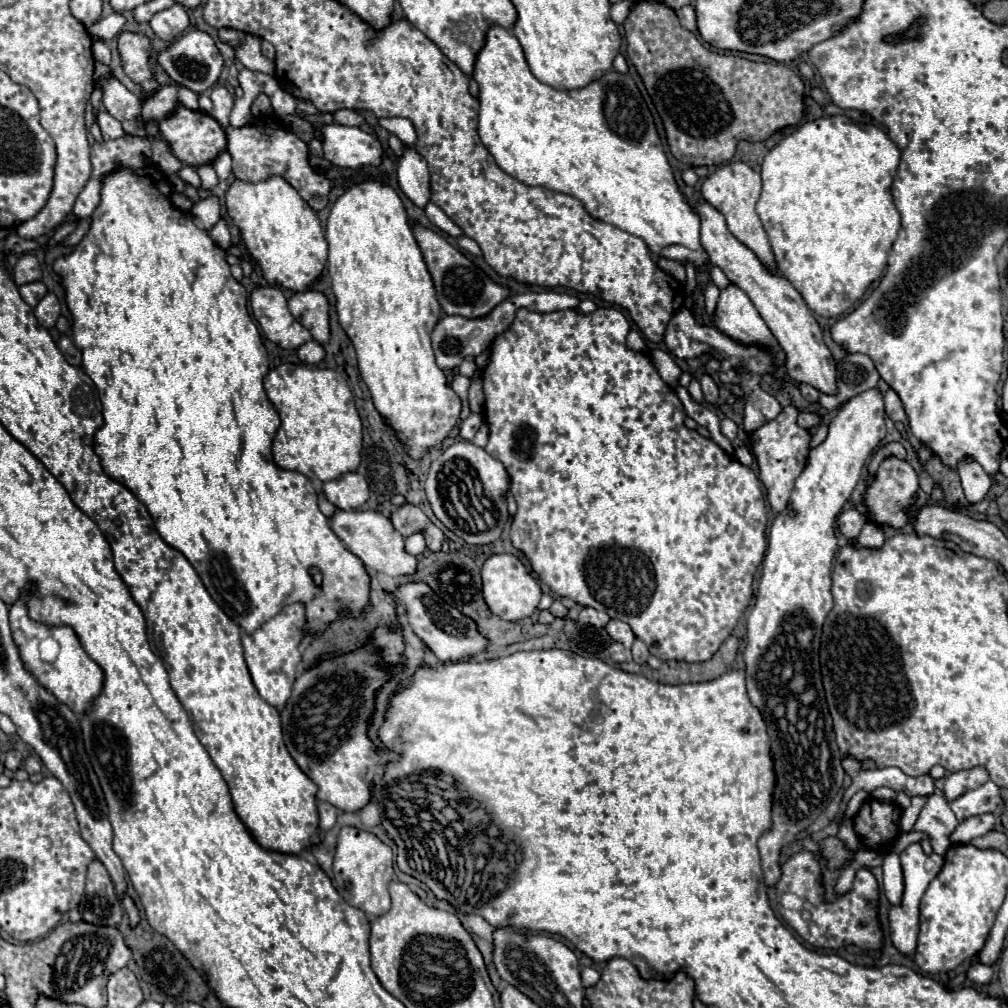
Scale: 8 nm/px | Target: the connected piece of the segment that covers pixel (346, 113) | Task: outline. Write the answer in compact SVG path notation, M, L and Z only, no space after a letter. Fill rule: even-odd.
M346 108L336 110L332 116L334 116L334 122L344 124L344 126L360 126L360 124L364 124L364 118L362 118L358 112L346 110Z

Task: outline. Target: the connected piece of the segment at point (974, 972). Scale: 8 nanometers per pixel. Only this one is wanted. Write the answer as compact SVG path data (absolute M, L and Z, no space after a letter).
M976 964L976 966L972 966L972 968L968 970L968 978L970 978L972 982L984 986L984 984L988 984L990 978L992 978L992 968L986 966L986 964Z

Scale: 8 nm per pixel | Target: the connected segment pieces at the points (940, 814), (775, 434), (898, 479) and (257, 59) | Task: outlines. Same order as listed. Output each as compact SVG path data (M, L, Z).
M934 792L928 796L928 802L920 810L920 816L912 830L926 832L930 836L930 844L934 852L944 856L944 852L948 850L948 836L956 826L958 826L958 820L950 810L948 800L942 794Z
M786 406L774 420L766 422L758 430L750 432L748 436L750 450L758 464L758 476L768 490L768 504L774 514L780 514L786 508L794 488L794 480L804 470L806 458L810 452L810 432L796 424L796 416L798 416L798 410L794 406Z
M888 456L880 464L874 480L866 486L866 492L864 492L868 520L878 526L888 524L892 528L904 528L912 518L908 510L914 506L916 498L918 498L918 476L916 476L914 468L906 460L900 460L896 456Z
M246 34L244 42L238 44L238 46L234 46L234 52L236 52L236 58L238 58L246 68L274 75L274 61L262 56L262 52L260 52L260 38L258 38L258 36Z

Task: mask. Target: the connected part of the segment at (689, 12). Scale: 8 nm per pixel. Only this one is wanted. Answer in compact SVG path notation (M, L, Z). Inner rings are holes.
M684 6L684 8L680 8L676 14L678 14L678 18L680 18L682 28L686 28L686 30L690 30L690 32L696 32L696 16L694 16L694 8L692 8L692 6Z

